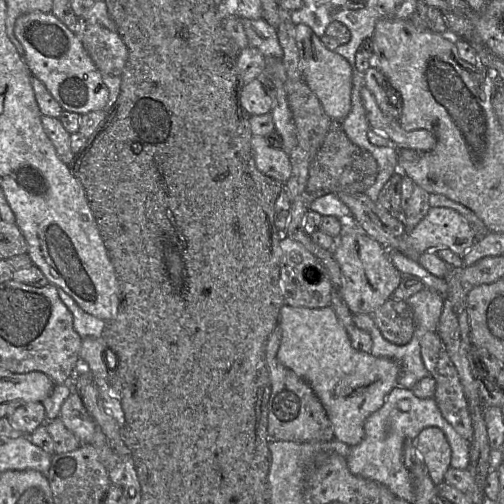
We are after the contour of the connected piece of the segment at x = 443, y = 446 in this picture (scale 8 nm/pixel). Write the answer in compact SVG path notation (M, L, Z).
M427 427L413 441L432 481L436 485L443 482L451 462L451 447L445 434L437 427Z

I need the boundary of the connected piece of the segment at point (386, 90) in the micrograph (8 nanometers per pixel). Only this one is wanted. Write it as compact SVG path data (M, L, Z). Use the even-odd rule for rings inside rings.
M376 67L364 72L365 87L374 95L380 109L388 116L399 119L402 110L402 96L387 77Z

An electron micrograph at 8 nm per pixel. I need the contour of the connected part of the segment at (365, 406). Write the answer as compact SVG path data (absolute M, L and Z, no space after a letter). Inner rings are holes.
M284 304L280 309L278 326L281 330L281 345L277 359L286 368L306 381L322 403L332 425L334 439L356 446L364 438L364 423L374 412L378 411L390 393L398 387L401 367L391 359L375 357L355 350L349 336L331 306L324 308L293 307Z

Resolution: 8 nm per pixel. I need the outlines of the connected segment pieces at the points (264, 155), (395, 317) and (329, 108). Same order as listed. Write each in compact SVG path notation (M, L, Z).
M252 135L251 148L257 169L285 184L291 176L289 155L282 149L273 147L269 139L263 136Z
M391 297L372 317L382 336L393 344L406 345L416 332L413 311L405 301Z
M296 24L295 39L302 78L318 97L326 114L340 123L352 108L353 70L350 63L340 54L328 49L305 24Z

